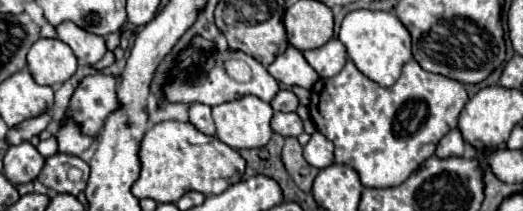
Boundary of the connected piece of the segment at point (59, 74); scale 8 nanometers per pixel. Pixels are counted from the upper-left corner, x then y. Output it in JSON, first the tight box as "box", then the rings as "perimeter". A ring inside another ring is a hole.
{"box":[28,39,76,85],"perimeter":[[[38,39],[28,51],[28,69],[38,85],[60,85],[76,71],[72,49],[58,39]]]}

